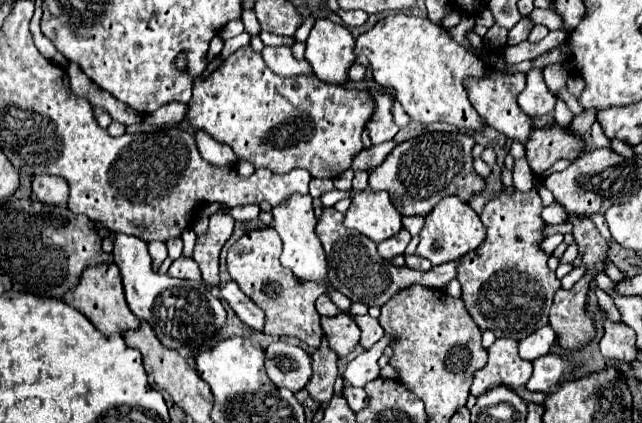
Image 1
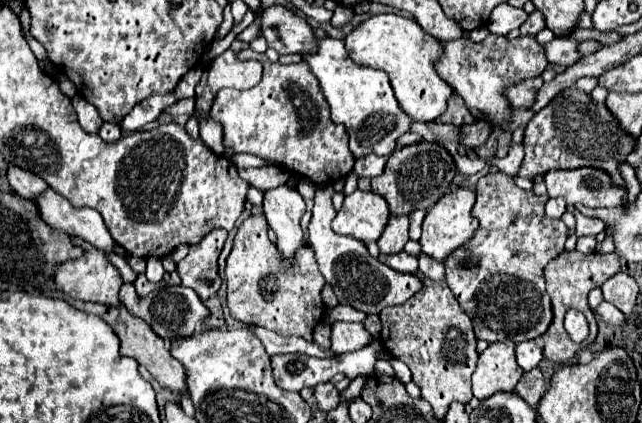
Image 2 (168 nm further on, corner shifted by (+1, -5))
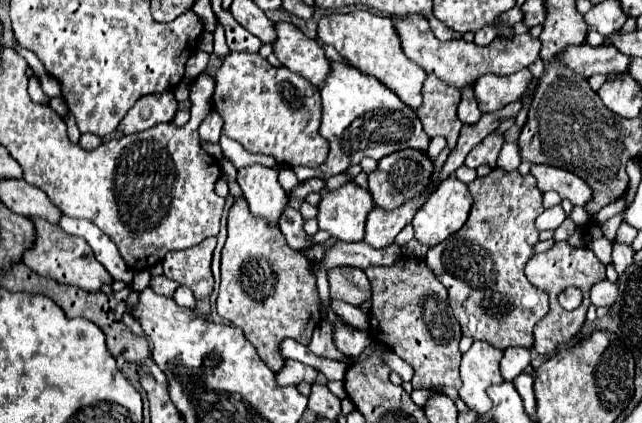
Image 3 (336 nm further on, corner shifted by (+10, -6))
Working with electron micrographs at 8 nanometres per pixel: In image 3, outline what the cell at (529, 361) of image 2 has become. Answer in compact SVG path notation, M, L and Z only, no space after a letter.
M507 348L501 360L501 374L505 380L513 380L519 376L525 366L529 364L529 350L527 348Z

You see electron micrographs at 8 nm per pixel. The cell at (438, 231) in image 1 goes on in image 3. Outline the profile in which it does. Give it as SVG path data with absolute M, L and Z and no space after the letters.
M449 176L447 180L443 180L439 184L439 188L431 194L431 198L425 202L425 206L417 210L417 214L411 222L415 228L415 240L419 240L421 244L427 244L427 246L437 246L439 242L443 242L451 234L461 230L469 218L471 202L473 202L473 198L467 190L467 184L463 184L455 176Z

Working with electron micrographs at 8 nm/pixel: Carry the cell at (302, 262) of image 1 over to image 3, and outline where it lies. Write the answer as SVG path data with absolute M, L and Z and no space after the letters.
M253 164L237 172L237 182L247 182L247 194L245 184L239 186L253 216L267 220L269 226L279 226L279 220L289 206L289 196L277 182L277 172L273 168Z

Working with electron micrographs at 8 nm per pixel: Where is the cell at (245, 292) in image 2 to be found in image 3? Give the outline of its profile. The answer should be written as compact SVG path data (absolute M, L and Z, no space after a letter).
M235 200L227 220L227 242L221 258L221 286L217 296L217 312L221 318L239 326L245 338L257 348L259 356L271 370L283 366L277 356L277 344L283 338L295 338L307 344L313 330L321 322L319 296L311 264L285 244L281 230L269 230L261 218L253 218L247 202Z

